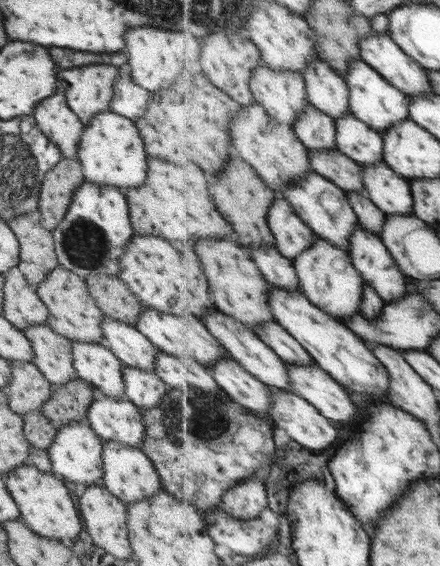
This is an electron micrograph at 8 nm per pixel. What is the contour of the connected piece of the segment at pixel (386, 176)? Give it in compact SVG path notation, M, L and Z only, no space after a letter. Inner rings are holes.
M387 162L363 168L363 182L368 197L385 212L395 216L414 215L414 198L409 180Z

